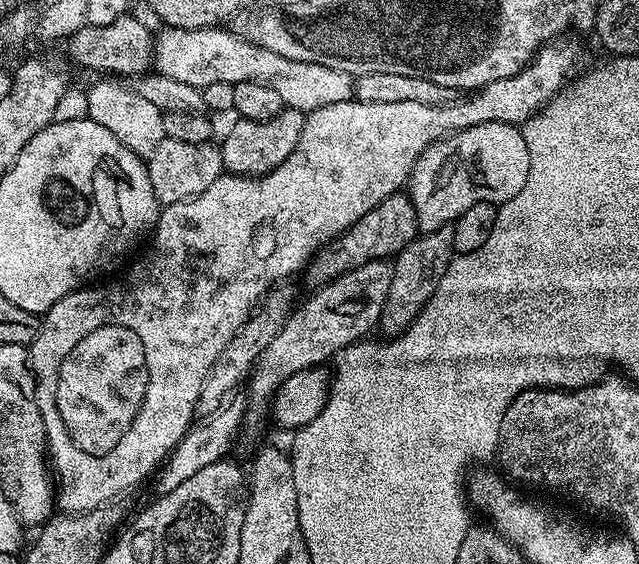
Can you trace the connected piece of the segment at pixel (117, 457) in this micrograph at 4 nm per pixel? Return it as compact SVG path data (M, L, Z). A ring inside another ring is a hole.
M556 40L549 45L542 46L539 52L514 76L494 80L480 90L471 91L467 96L457 97L460 98L457 102L449 100L438 106L417 104L414 100L401 100L399 104L366 104L355 100L342 104L326 104L326 108L307 111L302 136L298 136L298 144L294 148L294 152L290 152L290 156L286 156L286 160L282 160L282 164L278 164L278 168L259 176L225 172L220 175L218 180L214 180L214 184L210 184L210 188L206 188L206 192L182 200L178 204L163 207L160 211L160 218L155 224L154 233L151 235L151 238L153 237L152 247L141 256L140 262L134 263L129 268L128 275L118 279L117 282L108 282L105 286L89 285L87 288L81 288L62 296L48 309L47 314L43 315L40 330L30 344L30 365L32 373L36 375L36 399L48 437L48 457L51 469L58 479L59 509L69 514L85 514L88 510L99 510L112 504L119 494L124 494L127 490L142 485L148 477L149 481L160 470L162 463L172 453L172 449L179 444L182 436L197 417L198 392L202 392L202 380L206 380L214 360L218 360L218 352L222 352L222 348L226 348L226 344L230 344L230 336L234 336L234 332L238 332L238 328L242 328L242 324L246 324L246 320L252 315L253 310L260 305L261 298L273 286L291 279L288 277L298 273L299 270L301 273L312 261L317 251L329 245L333 240L339 239L344 231L350 229L358 220L362 220L362 216L366 216L366 212L370 212L375 206L382 204L382 200L386 200L386 196L403 191L418 156L422 156L422 152L430 144L440 141L441 138L447 138L448 135L454 134L458 130L474 128L474 124L486 124L487 122L523 124L529 122L550 99L555 98L561 90L565 89L566 83L573 77L571 74L575 66L575 48L567 46L564 40ZM68 436L88 436L88 438L92 436L94 446L102 444L108 448L106 448L106 452L100 452L98 458L90 458L90 456L84 456L76 448L78 446L76 440L70 440Z

